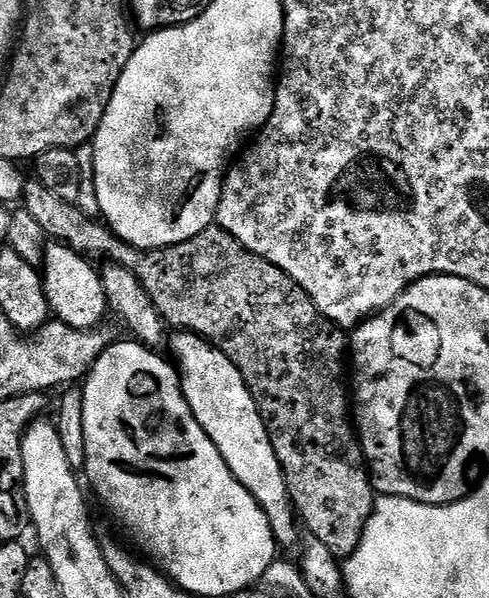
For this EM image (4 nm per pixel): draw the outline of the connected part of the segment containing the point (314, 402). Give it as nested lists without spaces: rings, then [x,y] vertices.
[[[36,178],[31,179],[27,183],[26,191],[22,193],[21,203],[24,209],[32,214],[40,222],[41,229],[46,232],[47,237],[51,241],[68,246],[72,250],[76,250],[81,256],[87,258],[95,258],[99,256],[102,262],[110,261],[126,267],[132,272],[141,282],[144,290],[148,294],[148,298],[154,304],[156,310],[169,325],[171,329],[181,330],[184,332],[194,332],[200,335],[205,340],[209,340],[215,347],[227,355],[228,358],[239,368],[240,374],[243,375],[243,380],[246,383],[248,390],[251,391],[252,398],[255,399],[256,406],[260,410],[260,414],[266,423],[266,429],[270,435],[272,442],[272,450],[276,450],[278,461],[282,467],[282,473],[286,479],[288,489],[288,499],[294,506],[295,513],[306,523],[306,528],[313,539],[324,542],[324,546],[328,546],[328,550],[332,550],[334,555],[339,558],[345,558],[355,552],[360,546],[364,530],[368,526],[368,518],[374,513],[374,502],[376,499],[376,489],[374,481],[370,474],[370,469],[366,462],[366,456],[362,452],[362,441],[358,439],[358,433],[355,425],[352,423],[352,396],[348,391],[348,364],[342,359],[347,359],[348,356],[348,336],[343,329],[334,324],[326,316],[320,314],[320,310],[316,306],[316,302],[312,302],[312,298],[304,289],[296,283],[293,278],[284,270],[280,270],[280,266],[276,266],[272,262],[268,262],[262,256],[257,256],[252,250],[248,250],[238,241],[233,232],[225,232],[224,229],[217,226],[211,226],[203,230],[200,234],[196,234],[196,238],[188,238],[188,242],[180,242],[173,244],[167,248],[155,248],[153,250],[143,250],[134,248],[130,244],[125,244],[119,236],[114,235],[101,219],[89,220],[84,213],[81,212],[78,204],[69,204],[64,202],[64,198],[60,198],[57,194],[52,194],[52,190],[48,190],[48,186],[44,186]]]

